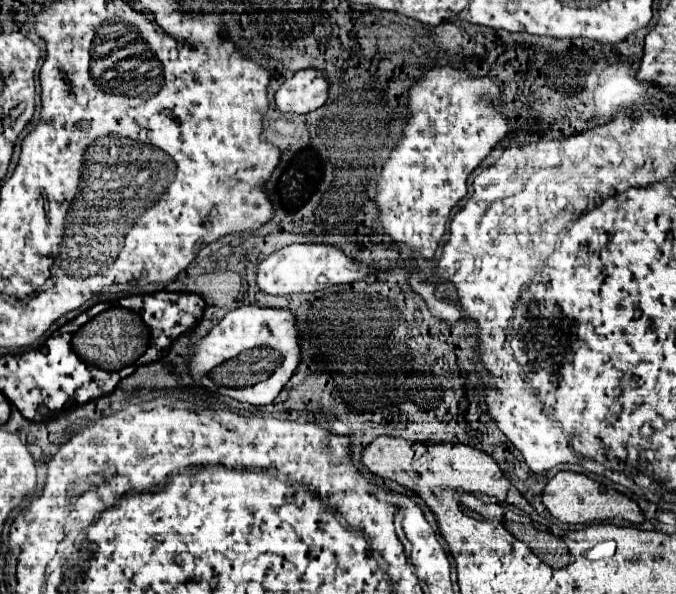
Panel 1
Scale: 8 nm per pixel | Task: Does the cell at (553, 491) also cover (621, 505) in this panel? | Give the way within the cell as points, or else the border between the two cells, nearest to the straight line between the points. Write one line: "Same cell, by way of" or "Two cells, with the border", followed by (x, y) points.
Same cell, by way of (586, 508)

